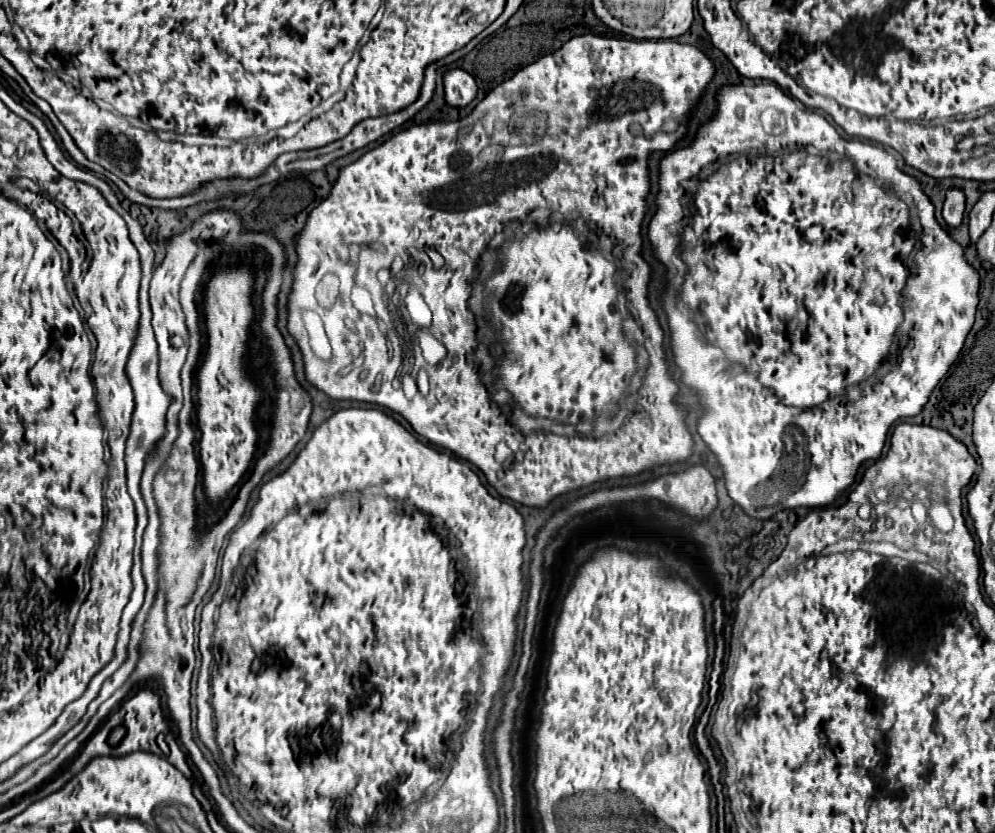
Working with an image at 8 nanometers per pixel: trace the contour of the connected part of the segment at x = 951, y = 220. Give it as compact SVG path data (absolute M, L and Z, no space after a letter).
M953 188L947 192L947 200L943 204L943 220L951 228L959 228L963 222L963 212L965 212L965 196L961 190Z

